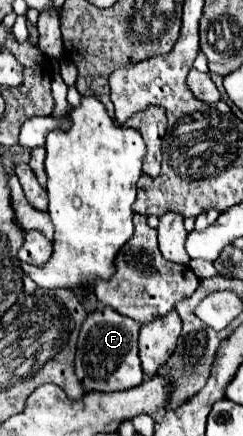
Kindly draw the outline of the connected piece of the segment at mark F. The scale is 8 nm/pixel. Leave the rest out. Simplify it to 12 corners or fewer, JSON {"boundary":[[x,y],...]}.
{"boundary":[[88,314],[74,362],[86,390],[142,384],[138,322]]}

